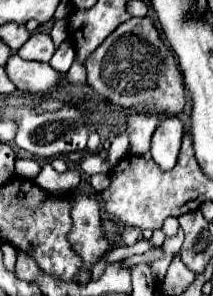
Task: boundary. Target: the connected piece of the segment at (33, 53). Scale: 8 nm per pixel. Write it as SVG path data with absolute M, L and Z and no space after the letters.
M33 32L31 38L17 50L17 54L25 60L39 60L39 62L49 62L55 52L55 44L49 34L45 32Z

